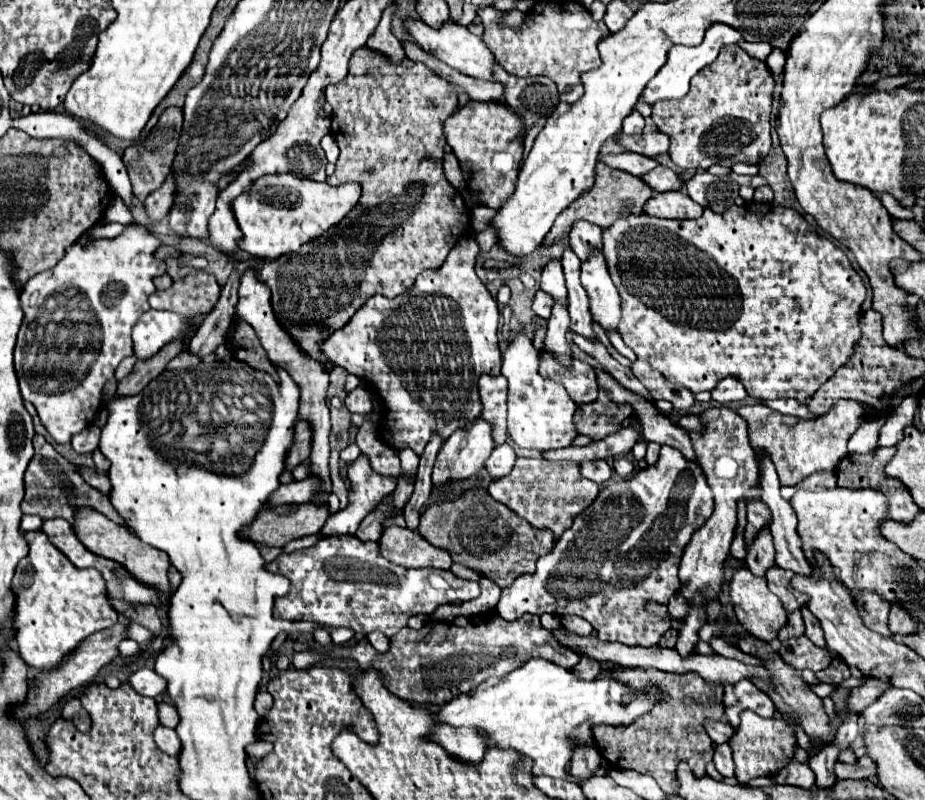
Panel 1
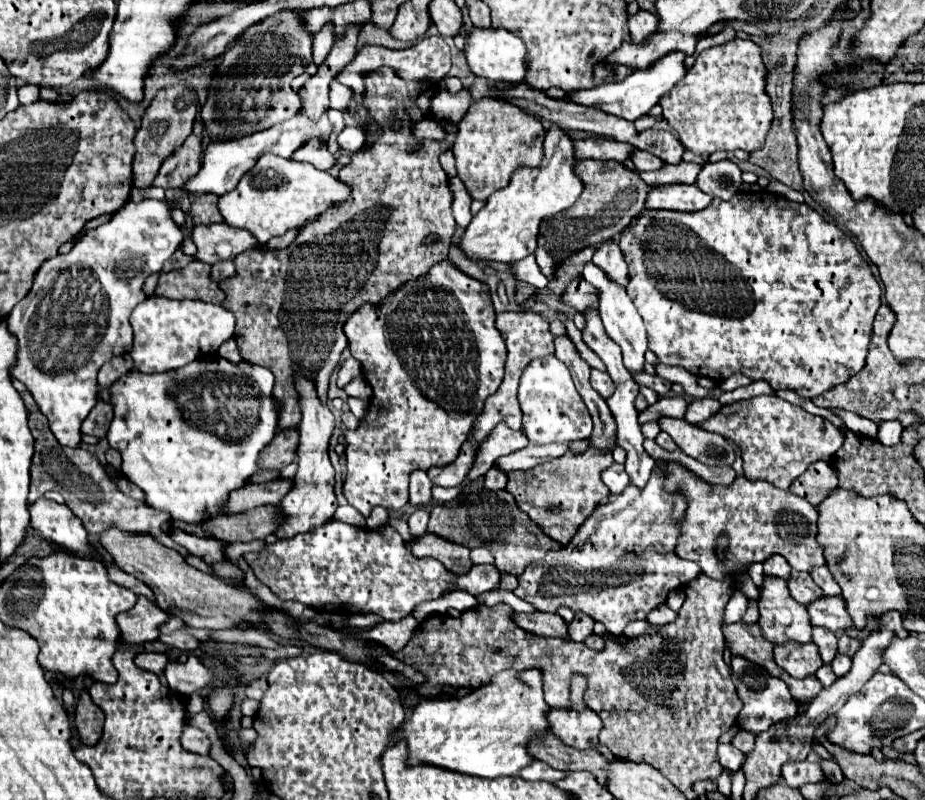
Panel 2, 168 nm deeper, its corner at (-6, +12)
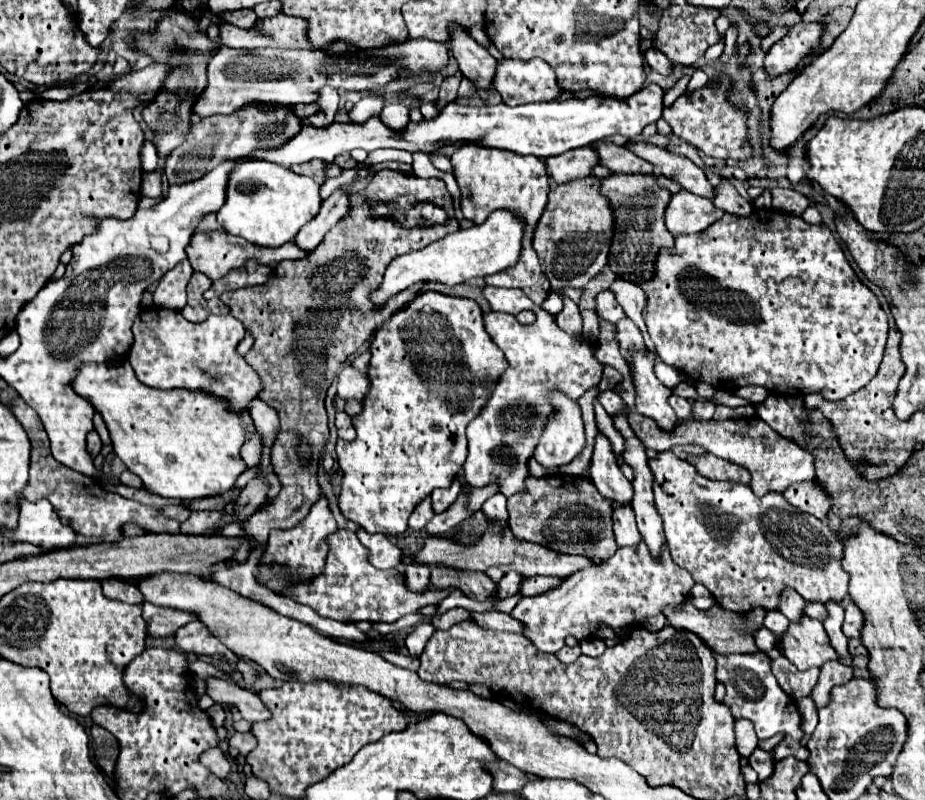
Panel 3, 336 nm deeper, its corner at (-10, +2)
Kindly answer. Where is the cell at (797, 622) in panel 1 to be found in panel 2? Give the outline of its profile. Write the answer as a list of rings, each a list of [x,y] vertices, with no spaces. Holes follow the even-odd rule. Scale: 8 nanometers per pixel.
[[[819,598],[807,606],[811,614],[811,624],[813,626],[823,626],[829,628],[835,634],[841,634],[843,630],[853,626],[853,620],[845,608],[843,598]]]

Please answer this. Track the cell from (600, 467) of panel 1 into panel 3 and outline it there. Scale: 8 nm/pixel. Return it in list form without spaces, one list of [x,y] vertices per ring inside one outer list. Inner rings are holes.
[[[631,504],[613,506],[613,522],[615,522],[615,542],[617,546],[635,546],[639,542],[639,530],[635,524],[635,514]]]

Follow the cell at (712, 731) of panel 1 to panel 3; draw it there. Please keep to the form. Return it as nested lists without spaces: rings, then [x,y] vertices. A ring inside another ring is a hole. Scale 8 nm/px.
[[[755,748],[755,752],[749,756],[749,766],[759,774],[759,782],[767,780],[773,772],[773,760],[769,756],[769,752]]]

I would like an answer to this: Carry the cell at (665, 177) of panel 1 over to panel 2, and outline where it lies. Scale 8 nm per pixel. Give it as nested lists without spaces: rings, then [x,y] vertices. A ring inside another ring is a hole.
[[[633,150],[631,162],[637,166],[637,170],[657,170],[663,166],[663,162],[659,162],[659,158],[655,158],[653,154],[643,152],[643,150]]]

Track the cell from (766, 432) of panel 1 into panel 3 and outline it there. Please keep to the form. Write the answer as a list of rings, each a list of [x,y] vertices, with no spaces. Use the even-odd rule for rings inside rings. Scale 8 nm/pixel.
[[[615,390],[599,392],[597,400],[603,404],[607,414],[611,414],[611,416],[617,412],[625,412],[635,434],[643,440],[643,444],[647,444],[647,448],[651,448],[655,452],[669,450],[675,444],[693,444],[693,446],[705,448],[707,452],[711,452],[719,458],[731,460],[731,462],[747,468],[751,472],[751,490],[757,496],[763,496],[773,490],[785,492],[795,482],[815,480],[815,456],[805,446],[775,434],[775,430],[759,418],[723,420],[723,422],[717,422],[717,420],[687,422],[687,424],[681,424],[679,430],[675,428],[675,432],[663,432],[655,424],[655,420],[649,420],[647,416],[639,414],[635,409],[626,407],[624,402],[621,402],[621,396]]]

